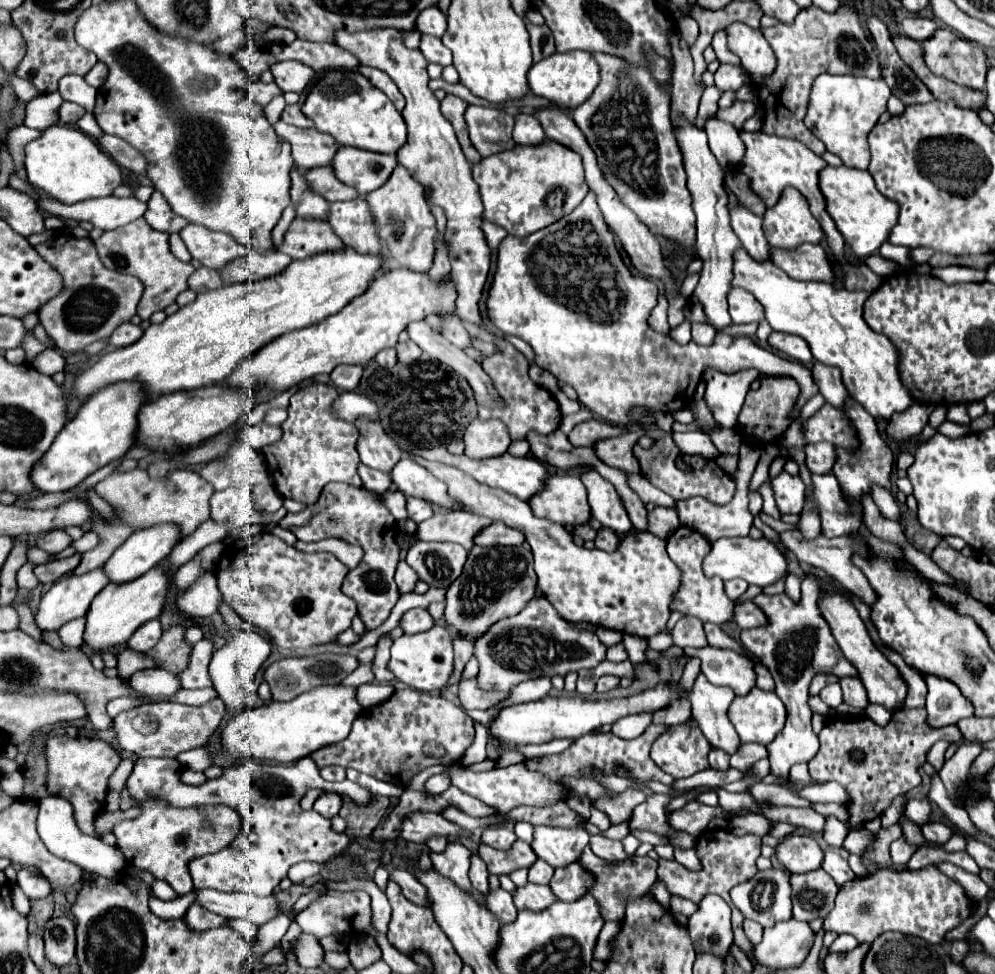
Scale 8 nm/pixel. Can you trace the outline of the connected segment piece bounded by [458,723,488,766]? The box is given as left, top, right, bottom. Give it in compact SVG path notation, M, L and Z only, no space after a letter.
M474 723L475 736L473 743L466 750L463 757L459 760L461 766L468 766L481 762L486 759L486 745L488 742L488 733L483 724Z

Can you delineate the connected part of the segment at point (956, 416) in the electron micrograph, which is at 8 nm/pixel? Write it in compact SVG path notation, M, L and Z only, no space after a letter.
M949 404L947 406L947 420L957 422L957 424L969 424L971 418L963 416L963 404Z

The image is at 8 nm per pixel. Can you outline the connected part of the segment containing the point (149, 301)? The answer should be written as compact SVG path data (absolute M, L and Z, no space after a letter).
M145 218L133 220L131 224L119 228L119 230L111 230L111 232L103 232L99 240L95 240L97 244L97 252L101 262L117 272L123 274L131 274L137 276L143 286L143 298L137 306L137 316L141 320L149 320L149 316L157 310L165 310L169 304L175 302L175 298L187 290L187 278L195 272L191 262L181 262L177 260L171 250L169 250L169 234L153 230Z

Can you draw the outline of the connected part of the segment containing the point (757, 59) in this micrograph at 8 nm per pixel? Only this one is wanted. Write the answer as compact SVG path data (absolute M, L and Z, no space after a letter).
M731 24L727 30L729 48L741 58L741 66L749 70L751 82L767 80L775 72L775 54L763 38L761 30L753 30L745 24Z

